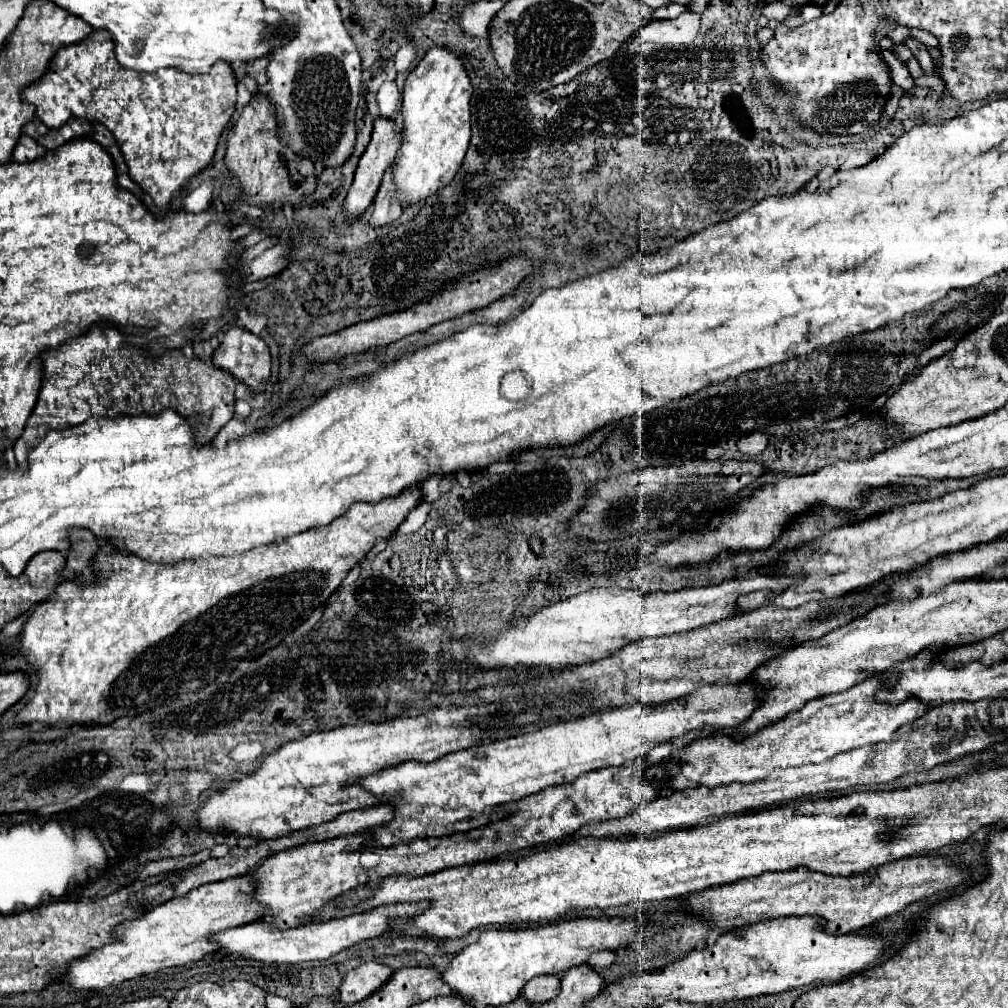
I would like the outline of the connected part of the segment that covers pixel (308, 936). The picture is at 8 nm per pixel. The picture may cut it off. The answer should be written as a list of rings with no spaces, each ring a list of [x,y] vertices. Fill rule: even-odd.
[[[416,902],[416,904],[390,904],[390,906],[378,906],[370,912],[354,914],[354,916],[344,916],[338,920],[328,920],[328,922],[312,922],[312,924],[302,924],[298,928],[272,928],[268,922],[250,922],[246,926],[230,928],[224,932],[218,932],[214,940],[222,946],[224,952],[230,954],[242,954],[244,958],[252,960],[262,960],[262,962],[276,962],[276,964],[296,964],[296,962],[306,962],[306,960],[326,960],[358,942],[378,938],[384,932],[390,930],[390,926],[396,920],[410,920],[412,916],[422,914],[430,902]]]

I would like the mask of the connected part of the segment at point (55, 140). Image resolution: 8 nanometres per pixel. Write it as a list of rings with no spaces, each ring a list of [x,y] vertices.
[[[50,130],[48,134],[40,136],[36,142],[40,142],[44,148],[46,148],[46,146],[60,146],[60,144],[64,142],[64,138],[60,136],[60,132],[58,132],[58,130]]]

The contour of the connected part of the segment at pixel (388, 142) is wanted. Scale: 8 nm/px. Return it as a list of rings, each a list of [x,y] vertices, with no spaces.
[[[400,114],[396,118],[384,118],[384,116],[376,118],[374,130],[372,130],[372,140],[370,140],[366,152],[360,158],[354,182],[352,182],[352,186],[348,190],[348,196],[346,196],[346,204],[344,204],[346,216],[350,216],[350,218],[352,216],[362,216],[370,208],[370,204],[372,204],[378,188],[380,188],[380,182],[382,182],[382,176],[384,176],[386,168],[390,168],[396,160],[398,144],[402,144],[402,118],[400,118]]]

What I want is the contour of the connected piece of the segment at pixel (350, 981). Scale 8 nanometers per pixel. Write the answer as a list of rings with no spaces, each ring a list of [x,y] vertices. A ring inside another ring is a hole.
[[[366,962],[352,972],[346,974],[342,986],[340,986],[340,1002],[342,1004],[356,1004],[358,1000],[366,1000],[370,992],[376,992],[378,986],[386,984],[390,978],[390,972],[394,972],[390,966],[378,964],[378,962]]]

